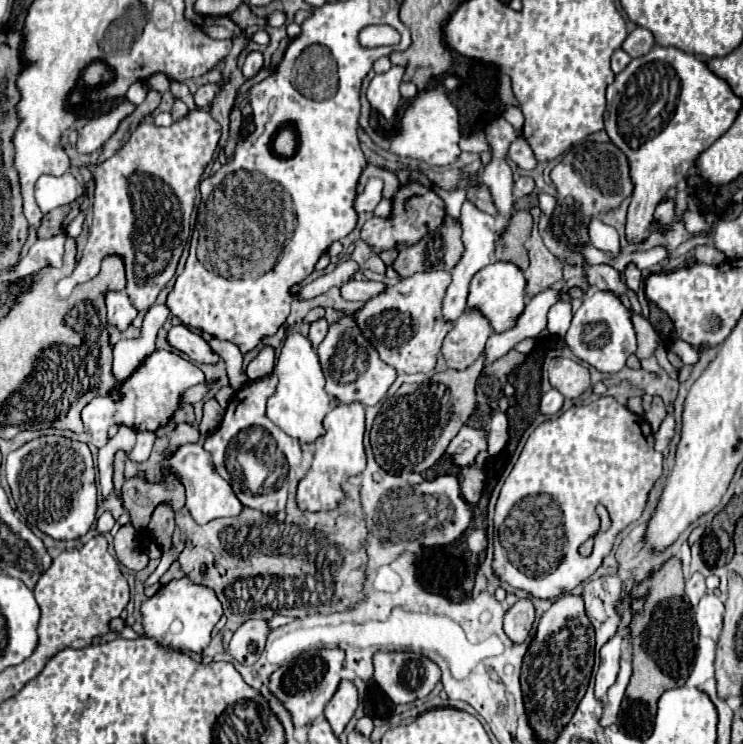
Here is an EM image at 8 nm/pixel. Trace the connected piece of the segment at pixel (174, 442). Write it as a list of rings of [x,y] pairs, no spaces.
[[[180,423],[180,425],[176,425],[176,427],[170,431],[168,437],[170,437],[170,447],[168,447],[168,451],[166,451],[164,455],[172,453],[176,447],[180,447],[180,445],[184,445],[184,443],[196,443],[196,441],[200,439],[200,433],[198,433],[198,429],[190,427],[190,425],[186,425],[186,423]]]

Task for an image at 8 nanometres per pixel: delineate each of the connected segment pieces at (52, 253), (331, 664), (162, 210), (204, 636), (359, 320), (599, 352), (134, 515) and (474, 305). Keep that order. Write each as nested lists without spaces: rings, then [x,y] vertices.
[[[68,221],[62,223],[62,231],[50,239],[38,239],[26,253],[26,257],[8,271],[8,281],[18,281],[20,277],[28,277],[38,273],[44,267],[60,267],[62,265],[62,253],[64,253],[64,241],[66,241],[66,227]]]
[[[316,649],[306,651],[294,661],[282,665],[268,677],[270,693],[288,709],[294,727],[304,727],[324,713],[326,703],[340,683],[340,669],[344,661],[342,649]]]
[[[172,81],[170,90],[175,97],[182,99],[188,106],[188,113],[182,119],[174,121],[170,127],[140,123],[138,129],[130,135],[130,139],[118,153],[114,153],[110,159],[106,159],[100,165],[88,165],[96,183],[94,211],[92,211],[94,221],[90,225],[88,243],[82,251],[78,267],[74,269],[70,277],[58,283],[60,291],[67,293],[76,286],[76,283],[90,281],[92,277],[98,275],[100,263],[104,257],[118,255],[126,267],[126,279],[128,279],[126,293],[138,311],[146,311],[154,305],[160,289],[174,277],[182,249],[190,239],[190,213],[194,207],[196,191],[198,191],[202,173],[206,165],[210,163],[220,139],[220,123],[208,111],[195,106],[193,95],[183,83]]]
[[[174,579],[142,605],[142,617],[146,637],[154,637],[160,645],[170,649],[198,653],[208,647],[210,633],[222,617],[222,605],[212,589],[192,585],[188,579]]]
[[[448,271],[416,273],[368,299],[362,309],[352,313],[352,319],[386,365],[392,365],[398,373],[430,373],[444,337],[454,327],[454,321],[444,321],[442,315],[442,301],[448,285]]]
[[[594,289],[590,295],[584,295],[580,309],[572,317],[572,325],[566,333],[566,343],[572,353],[596,367],[602,373],[618,373],[626,359],[636,351],[636,331],[632,329],[632,311],[616,297],[616,293],[608,293],[604,289]]]
[[[170,475],[164,483],[148,485],[140,477],[132,477],[122,485],[122,507],[130,513],[130,521],[138,533],[142,533],[158,505],[166,503],[176,509],[184,509],[184,487]]]
[[[504,261],[490,263],[484,269],[480,269],[470,283],[468,309],[478,309],[490,321],[496,333],[508,331],[516,323],[516,317],[520,317],[520,313],[524,311],[524,287],[526,279],[516,265]]]

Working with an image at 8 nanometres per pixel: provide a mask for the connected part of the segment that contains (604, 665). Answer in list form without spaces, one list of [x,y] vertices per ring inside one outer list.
[[[616,633],[602,649],[600,649],[600,667],[596,673],[596,683],[594,683],[594,697],[602,701],[606,697],[606,691],[610,685],[616,683],[618,675],[618,661],[622,653],[622,637],[624,633]]]

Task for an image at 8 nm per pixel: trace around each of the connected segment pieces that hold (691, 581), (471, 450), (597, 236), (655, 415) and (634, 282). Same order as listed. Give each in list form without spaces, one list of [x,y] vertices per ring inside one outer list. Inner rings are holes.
[[[694,573],[686,579],[686,595],[692,605],[698,605],[698,601],[706,595],[706,583],[702,573]]]
[[[464,425],[458,431],[458,435],[450,441],[446,453],[454,459],[456,465],[470,467],[474,463],[474,457],[484,449],[486,449],[486,433]]]
[[[594,219],[590,223],[590,239],[596,249],[610,253],[612,257],[620,255],[620,241],[618,241],[616,229],[610,225],[604,225],[600,219]]]
[[[654,397],[650,409],[644,413],[644,417],[646,417],[646,421],[650,423],[652,431],[658,431],[660,423],[662,423],[664,417],[666,417],[666,405],[664,405],[664,401],[662,401],[660,397]]]
[[[628,263],[628,267],[626,267],[626,281],[628,281],[628,287],[632,287],[634,291],[638,291],[638,287],[640,287],[640,283],[642,283],[642,271],[634,265],[634,263]]]

